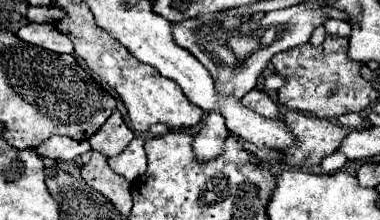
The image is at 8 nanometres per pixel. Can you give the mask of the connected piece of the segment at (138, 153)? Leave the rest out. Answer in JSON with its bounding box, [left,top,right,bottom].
[108,137,146,181]

